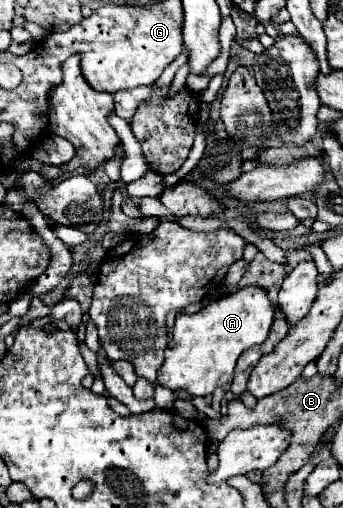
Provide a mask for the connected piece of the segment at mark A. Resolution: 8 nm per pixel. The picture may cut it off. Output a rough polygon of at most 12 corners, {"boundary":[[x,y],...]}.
{"boundary":[[240,288],[178,314],[158,384],[208,396],[276,308]]}

